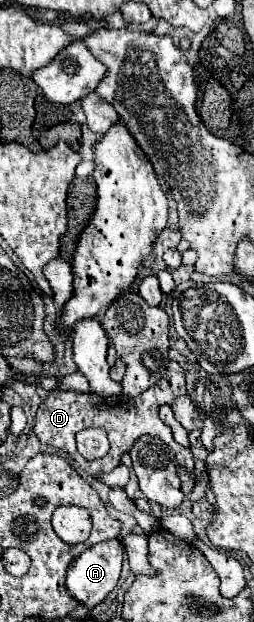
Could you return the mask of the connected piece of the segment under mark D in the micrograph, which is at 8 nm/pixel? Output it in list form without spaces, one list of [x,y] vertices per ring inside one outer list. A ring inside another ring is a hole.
[[[170,360],[166,374],[158,380],[158,384],[154,384],[150,390],[142,392],[142,396],[136,398],[126,398],[126,396],[112,396],[112,398],[104,398],[104,396],[96,396],[96,394],[80,394],[80,392],[66,392],[66,390],[50,390],[46,402],[38,408],[36,412],[36,424],[34,424],[34,434],[38,436],[38,440],[42,444],[48,444],[52,448],[62,448],[66,450],[92,478],[98,478],[102,474],[112,472],[112,468],[116,468],[120,464],[120,454],[128,452],[130,446],[134,444],[134,440],[138,440],[144,434],[150,436],[158,436],[160,440],[164,440],[174,452],[176,452],[176,460],[182,466],[180,472],[180,480],[182,480],[182,490],[188,496],[194,488],[194,482],[186,476],[186,472],[190,472],[194,468],[194,456],[190,452],[190,448],[180,446],[174,436],[170,426],[166,426],[160,418],[158,418],[158,406],[162,404],[172,404],[174,398],[186,394],[186,386],[184,386],[184,370],[180,368],[178,362]],[[84,428],[104,428],[108,432],[108,440],[110,440],[110,450],[104,458],[100,460],[86,460],[80,456],[80,452],[76,450],[76,432],[84,430]]]

